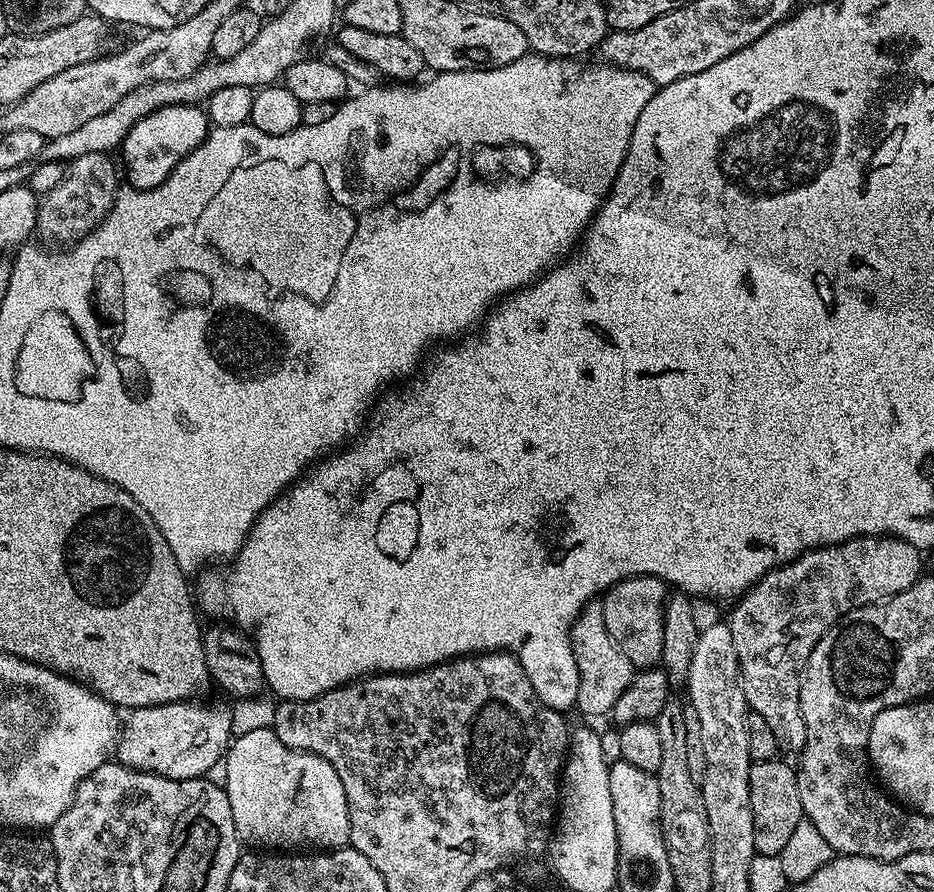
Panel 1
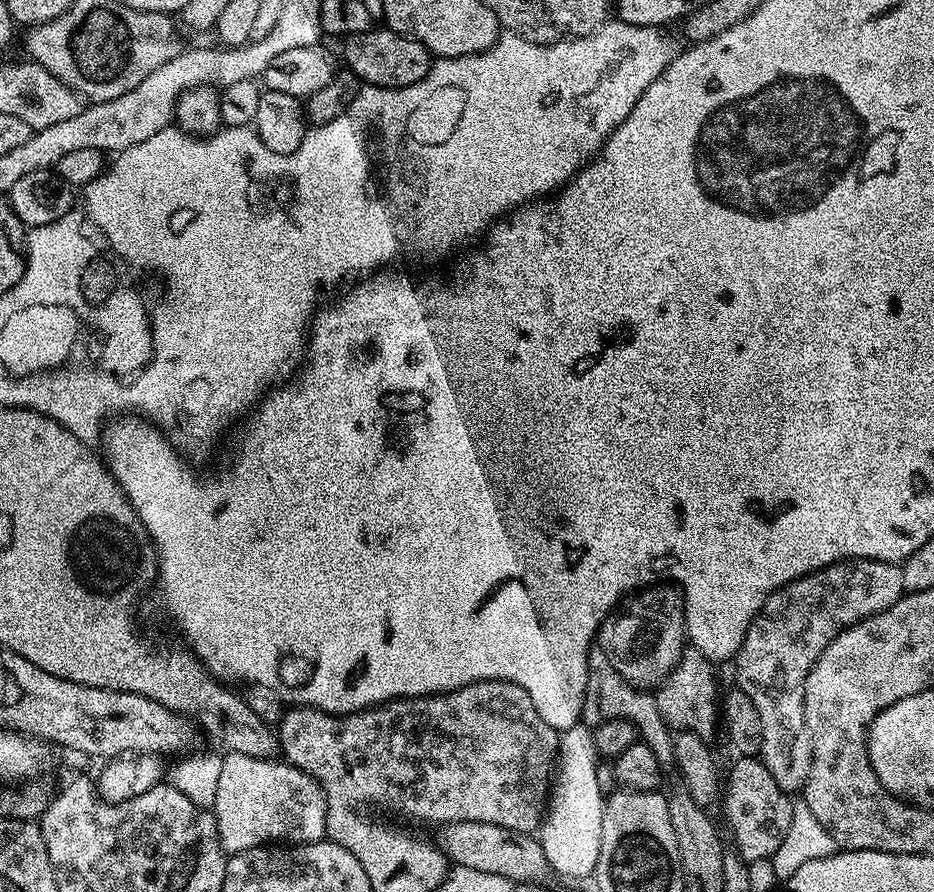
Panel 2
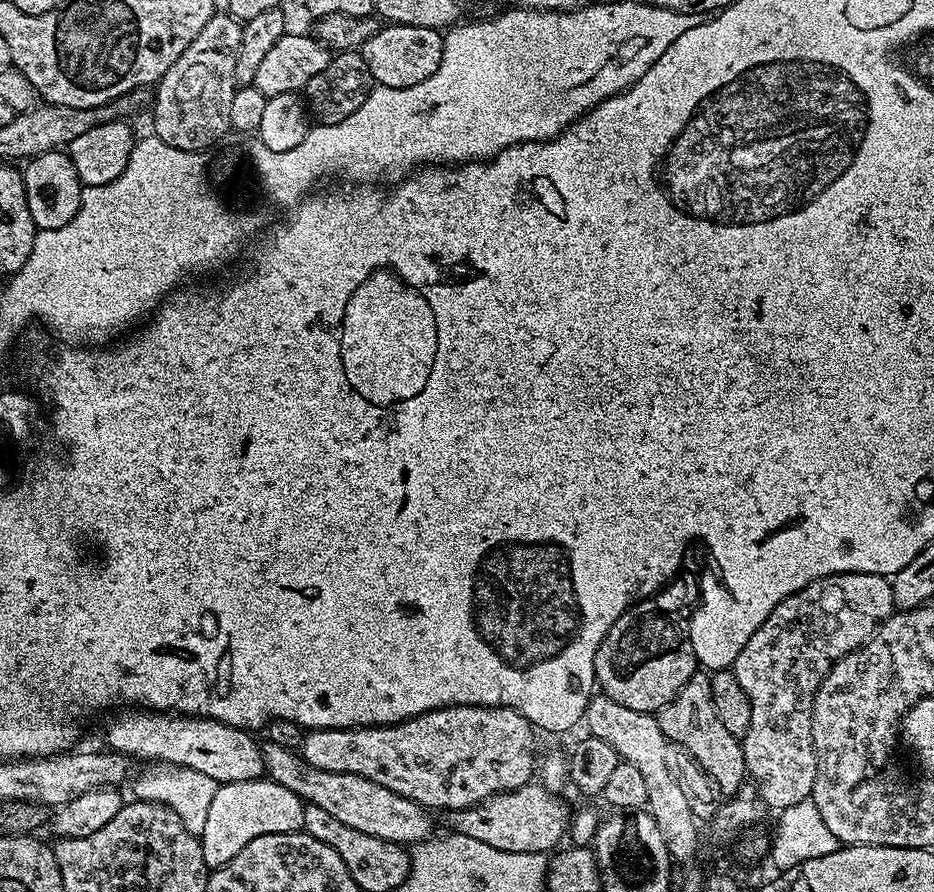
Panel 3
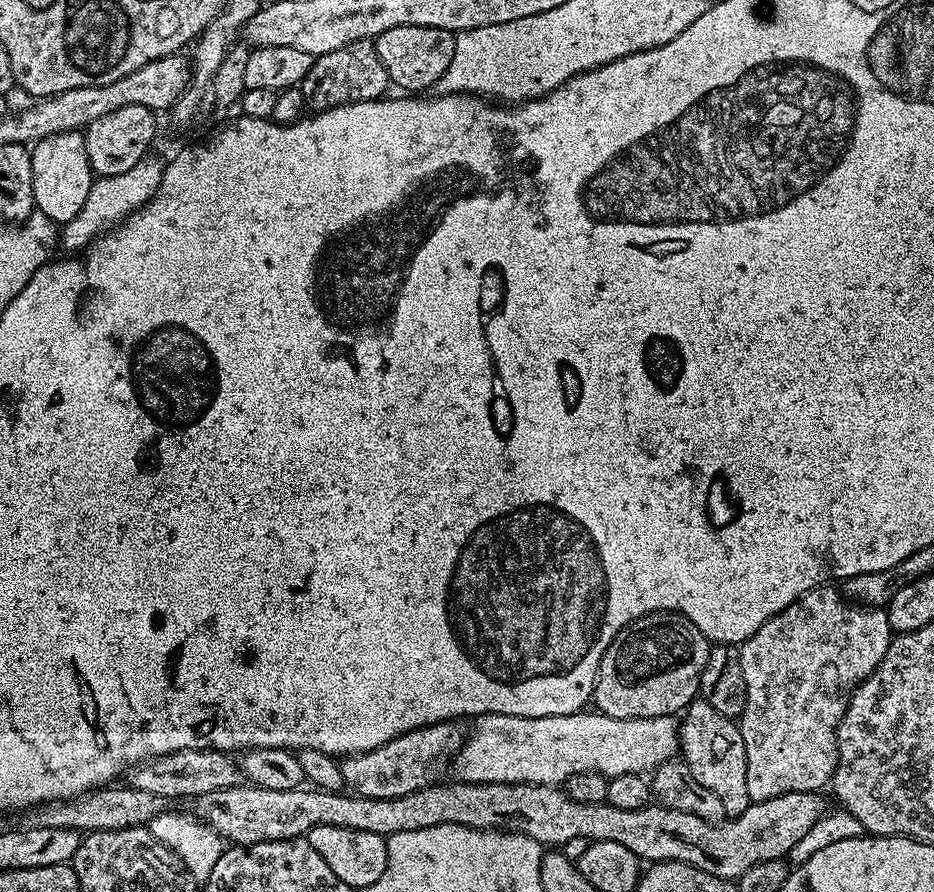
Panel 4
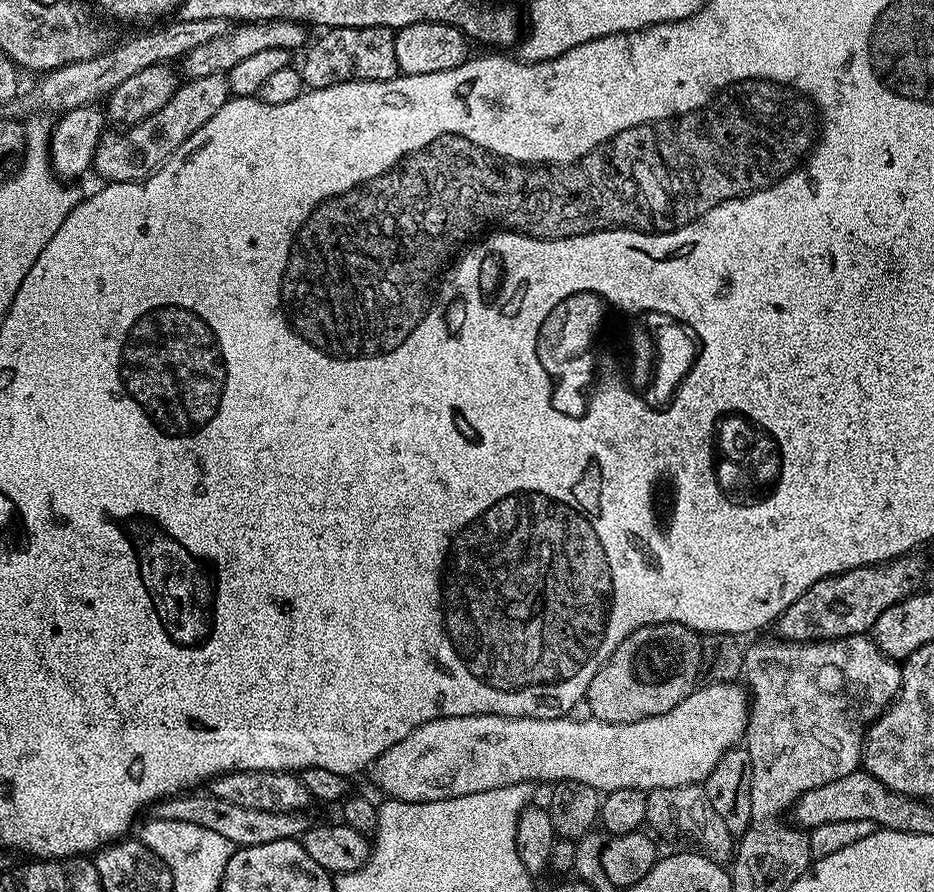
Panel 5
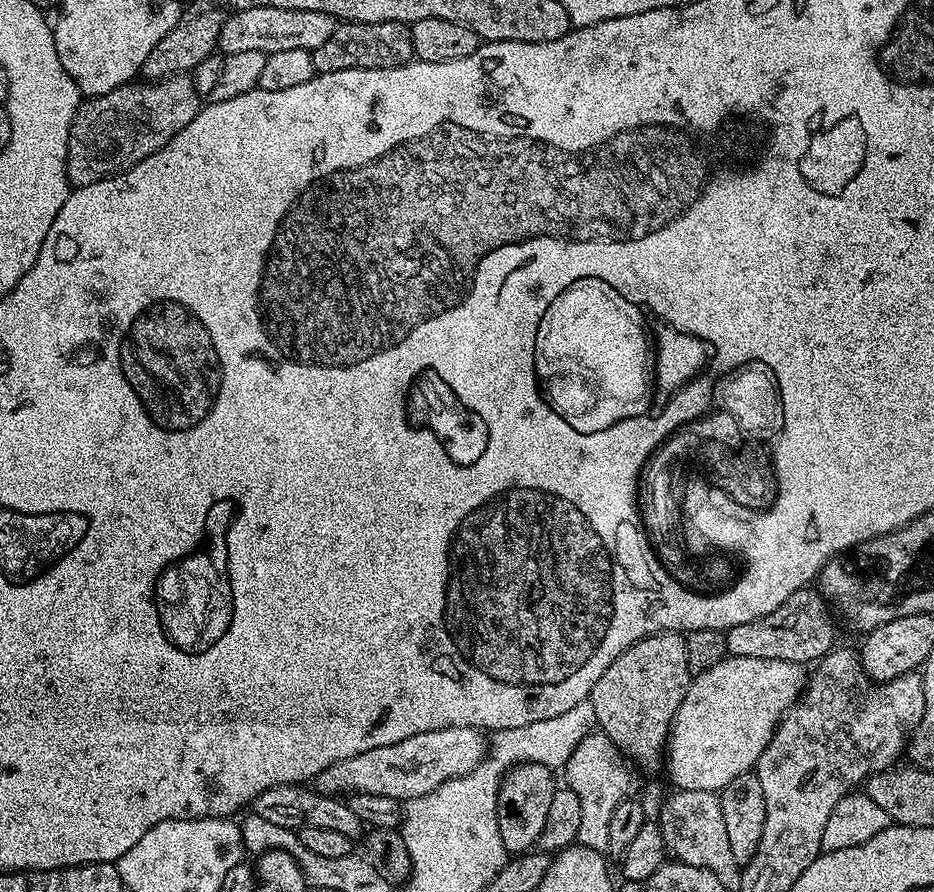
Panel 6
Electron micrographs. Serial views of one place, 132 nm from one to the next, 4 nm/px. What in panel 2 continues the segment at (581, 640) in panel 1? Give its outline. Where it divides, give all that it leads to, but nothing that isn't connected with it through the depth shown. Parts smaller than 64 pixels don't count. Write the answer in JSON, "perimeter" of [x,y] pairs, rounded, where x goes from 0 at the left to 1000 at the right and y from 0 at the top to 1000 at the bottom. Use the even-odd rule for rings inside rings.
{"perimeter":[[[635,724],[630,731],[630,759],[627,760],[627,778],[623,787],[623,807],[631,814],[637,814],[650,807],[669,807],[681,815],[684,828],[704,849],[707,860],[715,863],[724,855],[722,845],[722,821],[709,805],[704,796],[704,787],[697,775],[681,771],[662,751],[657,751],[657,742],[641,724]]]}

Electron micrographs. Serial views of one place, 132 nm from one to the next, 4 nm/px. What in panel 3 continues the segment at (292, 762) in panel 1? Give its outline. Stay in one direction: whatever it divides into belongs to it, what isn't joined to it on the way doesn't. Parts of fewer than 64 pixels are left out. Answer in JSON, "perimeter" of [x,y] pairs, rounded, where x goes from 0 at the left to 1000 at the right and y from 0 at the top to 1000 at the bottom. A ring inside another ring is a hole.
{"perimeter":[[[286,872],[269,874],[268,877],[251,877],[249,879],[234,880],[229,890],[229,899],[225,899],[225,913],[221,913],[221,926],[212,935],[216,948],[216,962],[225,975],[237,973],[263,944],[272,944],[272,939],[281,939],[281,935],[302,935],[303,933],[319,933],[327,927],[325,909],[328,902],[306,881],[298,881],[298,877]]]}

